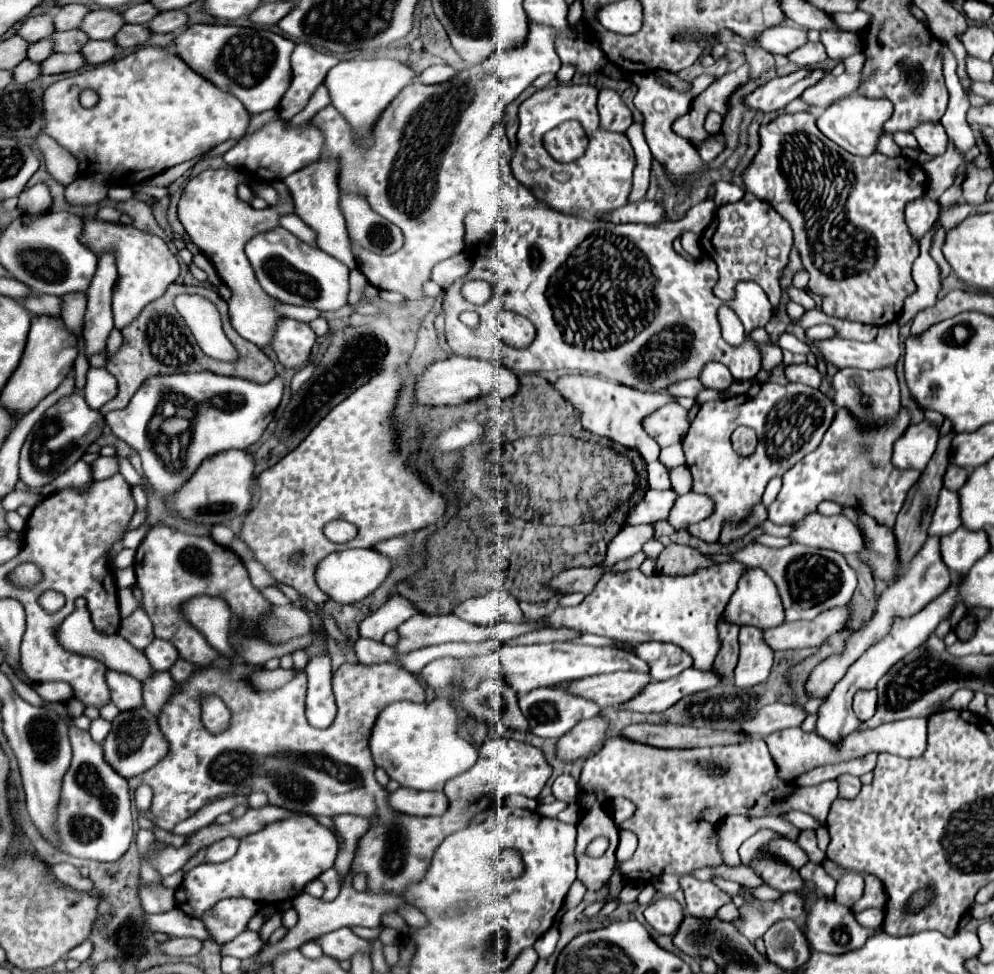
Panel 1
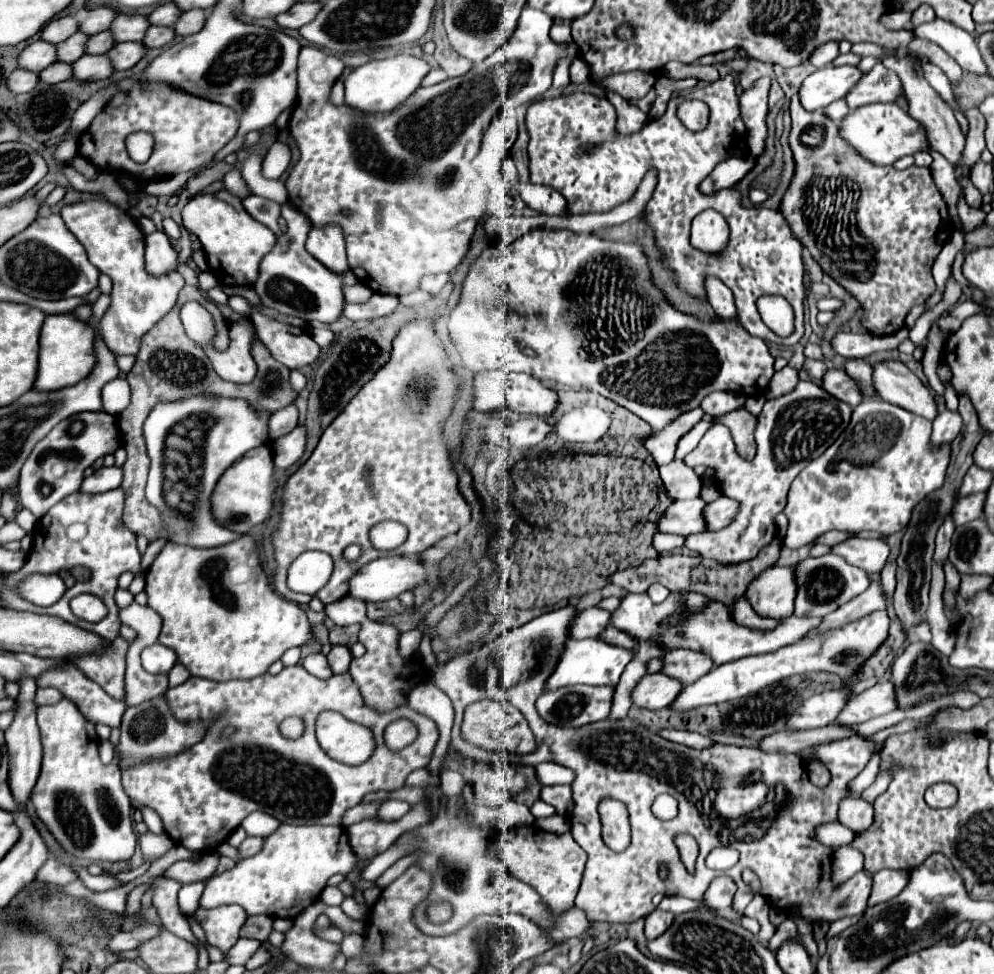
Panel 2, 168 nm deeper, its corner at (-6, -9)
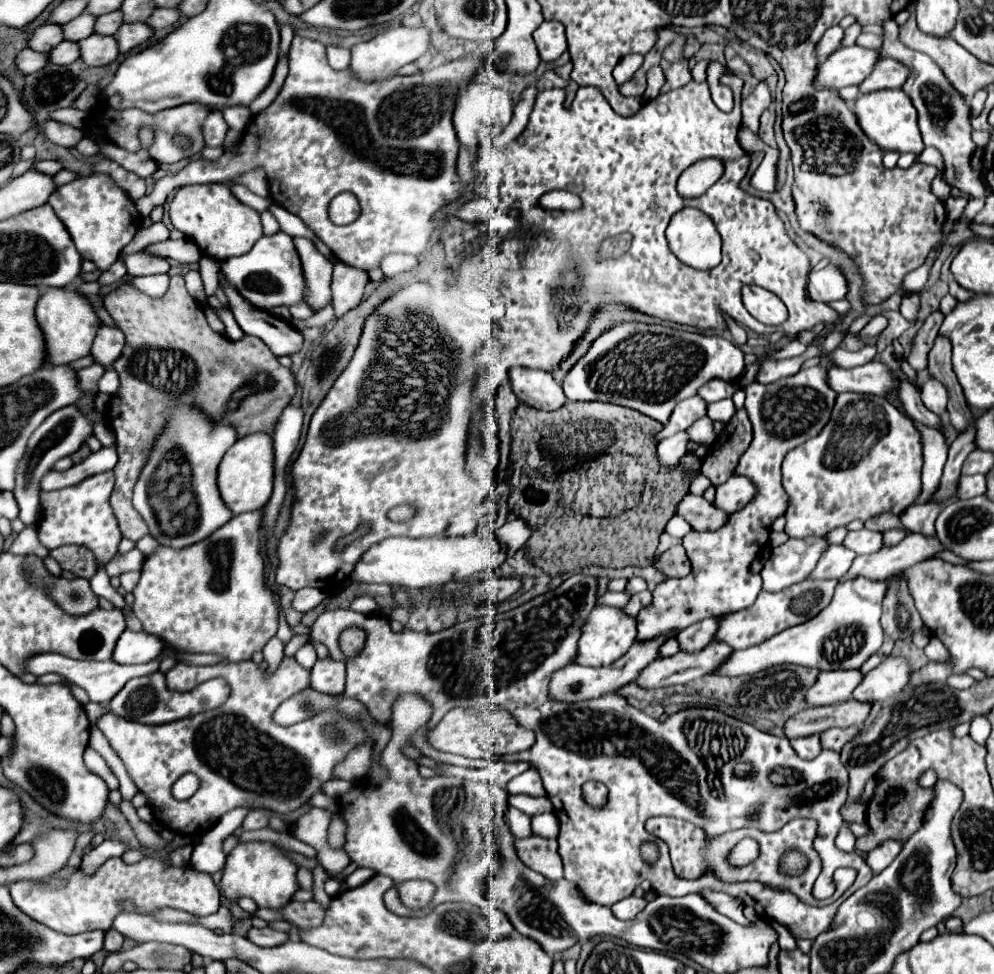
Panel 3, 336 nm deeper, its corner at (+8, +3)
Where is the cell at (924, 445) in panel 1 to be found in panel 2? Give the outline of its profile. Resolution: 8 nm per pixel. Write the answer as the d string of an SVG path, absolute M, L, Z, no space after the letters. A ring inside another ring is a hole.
M942 411L936 419L934 419L934 429L932 429L932 445L940 447L944 443L952 443L954 437L960 433L960 425L962 419L958 413L950 413L950 411Z

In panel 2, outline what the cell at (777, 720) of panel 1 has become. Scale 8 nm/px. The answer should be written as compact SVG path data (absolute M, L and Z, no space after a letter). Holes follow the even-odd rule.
M842 687L838 691L824 691L820 695L810 697L806 703L794 711L788 719L788 729L816 729L832 723L842 707L848 701L848 689Z

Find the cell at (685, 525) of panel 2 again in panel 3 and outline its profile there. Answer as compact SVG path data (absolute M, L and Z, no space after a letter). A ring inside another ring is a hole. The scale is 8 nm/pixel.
M692 493L682 499L676 513L682 515L696 531L716 531L720 529L720 525L724 525L724 521L728 521L728 513L716 509L704 497Z

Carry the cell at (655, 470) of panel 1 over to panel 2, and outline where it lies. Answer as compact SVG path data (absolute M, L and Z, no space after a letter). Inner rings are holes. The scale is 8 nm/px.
M676 459L660 469L660 479L672 499L696 499L702 487L702 479L684 461Z

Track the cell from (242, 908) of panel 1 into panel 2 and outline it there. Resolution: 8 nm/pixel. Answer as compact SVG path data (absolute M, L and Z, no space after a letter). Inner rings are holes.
M240 905L198 909L194 917L206 933L206 943L220 949L224 955L236 945L236 941L240 939L240 929L248 919L246 911Z

